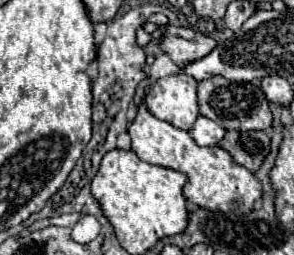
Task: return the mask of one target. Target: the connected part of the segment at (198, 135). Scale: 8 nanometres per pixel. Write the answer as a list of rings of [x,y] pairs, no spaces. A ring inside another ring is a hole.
[[[198,117],[190,129],[190,135],[192,139],[200,145],[200,147],[210,147],[210,145],[218,145],[220,139],[224,137],[224,129],[214,123],[212,119],[206,119],[206,117]]]

